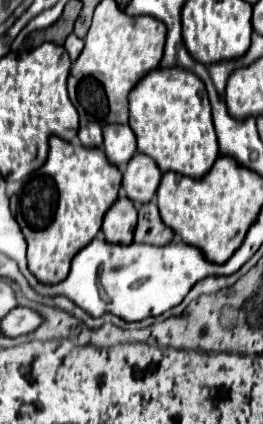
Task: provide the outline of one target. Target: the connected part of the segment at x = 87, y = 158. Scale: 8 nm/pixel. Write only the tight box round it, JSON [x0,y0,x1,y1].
[19,136,121,284]

